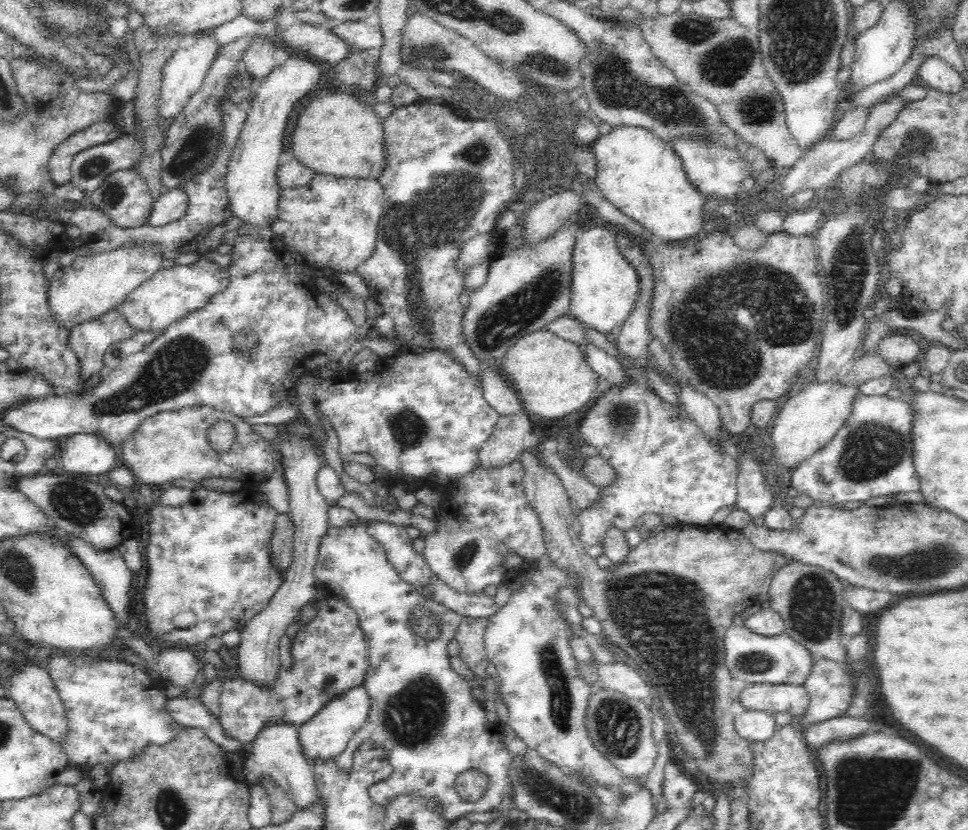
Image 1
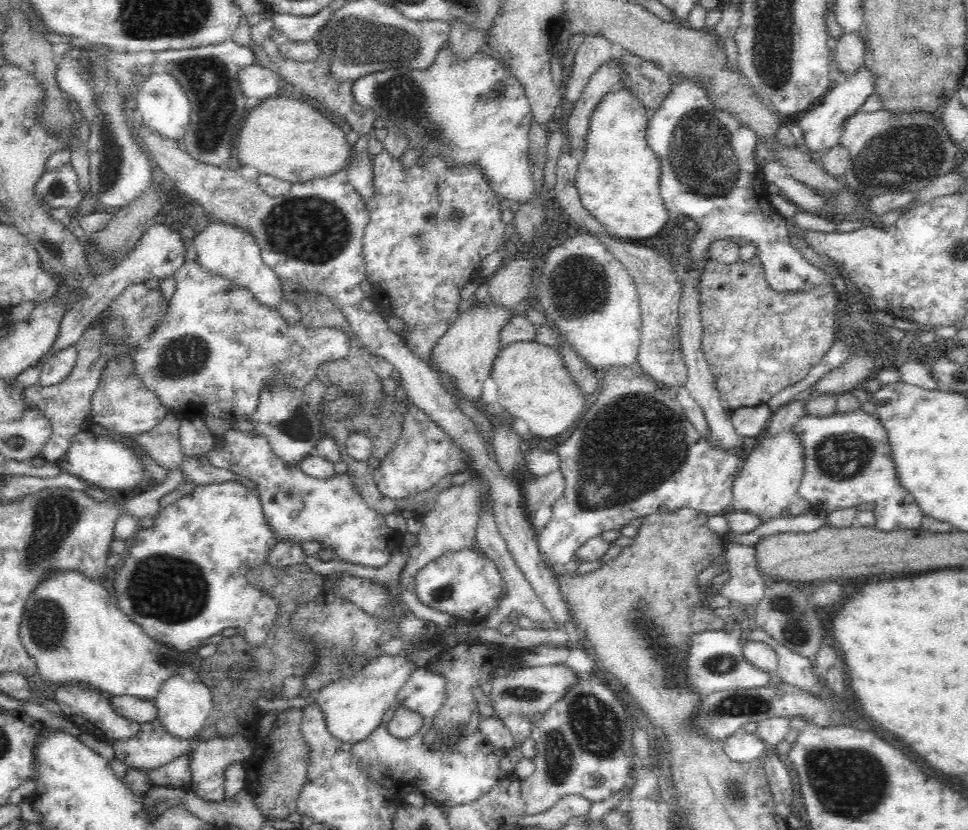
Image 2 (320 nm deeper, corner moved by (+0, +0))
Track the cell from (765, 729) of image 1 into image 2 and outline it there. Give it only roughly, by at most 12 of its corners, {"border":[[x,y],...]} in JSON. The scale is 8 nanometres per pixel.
{"border":[[738,732],[723,740],[726,755],[748,762],[769,751],[754,732]]}

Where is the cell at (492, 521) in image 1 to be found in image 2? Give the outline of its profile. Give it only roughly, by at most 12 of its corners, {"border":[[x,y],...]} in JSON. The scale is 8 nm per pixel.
{"border":[[470,548],[417,570],[415,593],[480,623],[505,594],[490,558]]}

